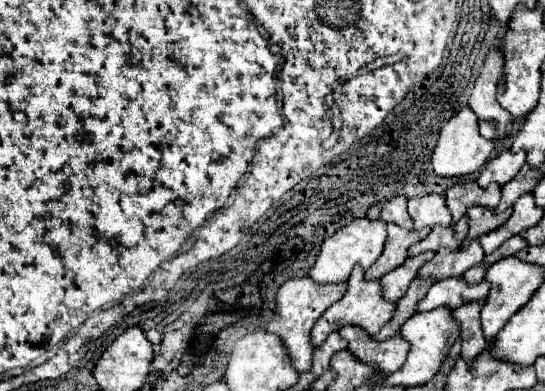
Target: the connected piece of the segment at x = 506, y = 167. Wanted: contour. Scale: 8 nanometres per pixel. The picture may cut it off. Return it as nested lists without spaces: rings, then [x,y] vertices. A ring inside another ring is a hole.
[[[502,151],[498,157],[490,159],[488,165],[484,165],[484,169],[478,175],[478,183],[480,183],[480,187],[486,187],[488,183],[504,185],[520,171],[520,167],[524,163],[526,163],[524,151],[518,151],[518,153]]]

